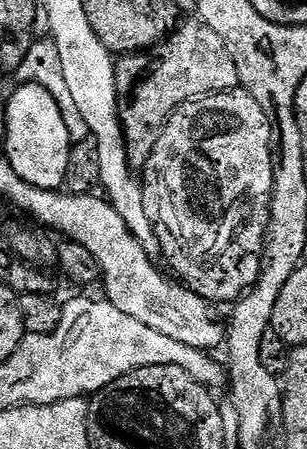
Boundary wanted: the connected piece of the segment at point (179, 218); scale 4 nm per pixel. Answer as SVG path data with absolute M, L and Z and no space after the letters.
M245 89L218 91L215 95L204 95L202 99L193 99L171 114L170 119L167 120L167 127L161 133L146 167L142 168L141 182L145 205L151 212L151 218L155 224L155 236L159 238L162 258L167 258L166 266L182 280L188 289L197 292L202 299L206 299L212 305L218 305L218 303L231 305L242 299L255 286L255 282L259 280L259 275L263 271L265 244L271 222L271 195L275 191L277 166L276 156L271 156L271 139L273 143L273 119L267 108L262 107Z

